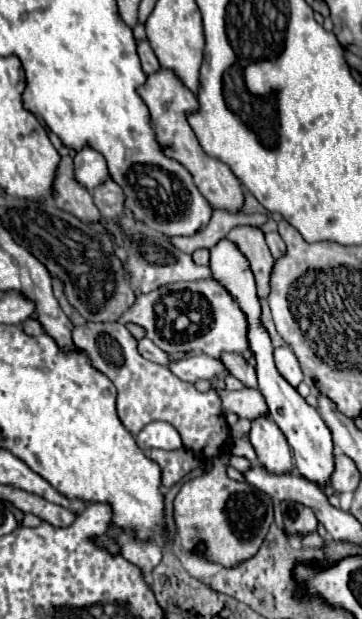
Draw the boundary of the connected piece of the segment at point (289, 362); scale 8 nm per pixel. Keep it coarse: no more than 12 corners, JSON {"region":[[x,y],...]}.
{"region":[[288,345],[274,349],[278,373],[292,385],[304,379]]}

